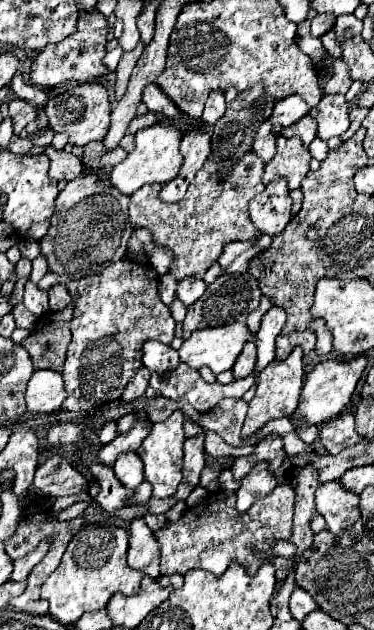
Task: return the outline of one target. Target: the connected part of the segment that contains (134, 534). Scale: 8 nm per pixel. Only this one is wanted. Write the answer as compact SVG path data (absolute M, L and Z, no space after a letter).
M144 518L132 520L130 524L130 548L128 548L128 566L140 570L152 578L158 578L158 560L160 544L154 538L154 532L146 526Z

